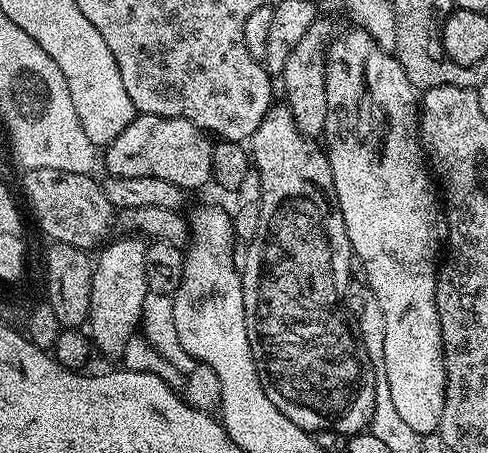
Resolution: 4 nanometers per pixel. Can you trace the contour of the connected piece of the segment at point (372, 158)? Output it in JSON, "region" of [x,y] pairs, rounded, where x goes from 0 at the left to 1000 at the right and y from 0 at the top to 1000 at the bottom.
{"region":[[[715,62],[709,75],[693,73],[676,91],[666,113],[666,183],[670,185],[670,274],[662,298],[670,325],[682,404],[691,426],[691,448],[703,468],[703,486],[711,503],[715,536],[723,541],[725,563],[748,576],[746,620],[760,642],[760,653],[785,680],[785,706],[793,706],[793,742],[785,742],[785,832],[801,857],[801,885],[818,909],[818,921],[859,960],[893,958],[904,947],[908,918],[908,883],[912,881],[912,770],[900,724],[900,689],[895,687],[895,598],[900,572],[908,561],[908,536],[916,525],[916,472],[891,408],[889,386],[875,364],[871,333],[863,329],[859,294],[859,201],[834,177],[834,159],[818,141],[803,117],[787,113],[775,95],[738,62]]]}

